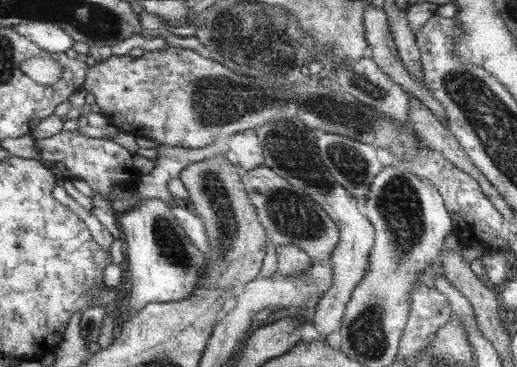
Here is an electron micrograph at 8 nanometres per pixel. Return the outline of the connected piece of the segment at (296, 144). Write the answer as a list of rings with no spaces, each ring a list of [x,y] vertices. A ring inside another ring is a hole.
[[[273,120],[258,129],[259,138],[264,148],[266,166],[273,168],[281,177],[290,181],[297,191],[302,191],[322,206],[327,214],[339,225],[340,242],[333,251],[333,283],[322,294],[313,315],[314,328],[323,338],[329,338],[344,325],[343,318],[347,312],[353,292],[361,284],[370,253],[376,241],[376,229],[369,217],[361,212],[361,204],[352,196],[326,168],[318,152],[317,135],[319,131],[311,130],[301,120]]]

